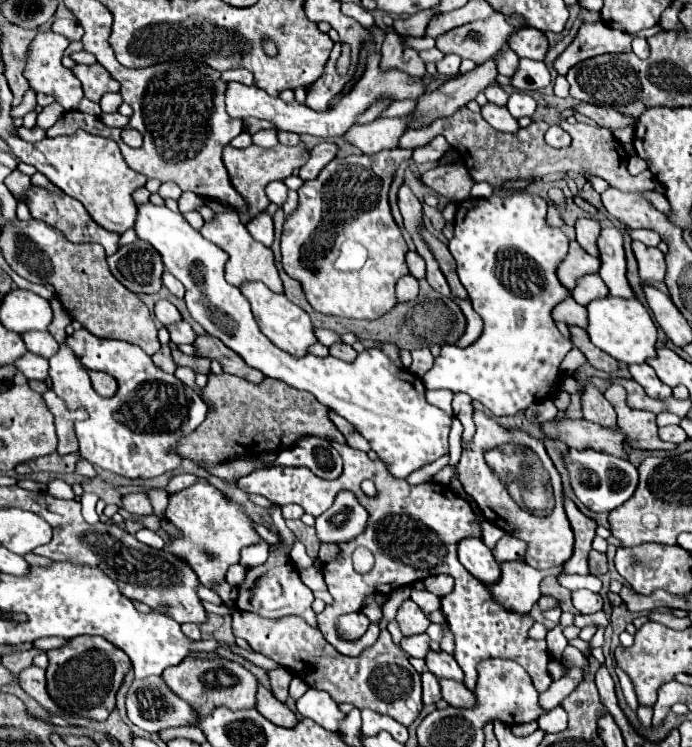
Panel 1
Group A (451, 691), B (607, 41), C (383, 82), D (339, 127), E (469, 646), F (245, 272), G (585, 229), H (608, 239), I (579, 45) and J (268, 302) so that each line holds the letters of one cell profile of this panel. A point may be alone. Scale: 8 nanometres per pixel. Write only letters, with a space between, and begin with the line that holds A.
A
B I
C D
E
F
G
H
J

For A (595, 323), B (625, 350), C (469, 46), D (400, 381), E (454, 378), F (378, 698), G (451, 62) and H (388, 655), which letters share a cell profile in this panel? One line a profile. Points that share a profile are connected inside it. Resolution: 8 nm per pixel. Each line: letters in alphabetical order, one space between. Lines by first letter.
A B
C
D
E
F H
G

